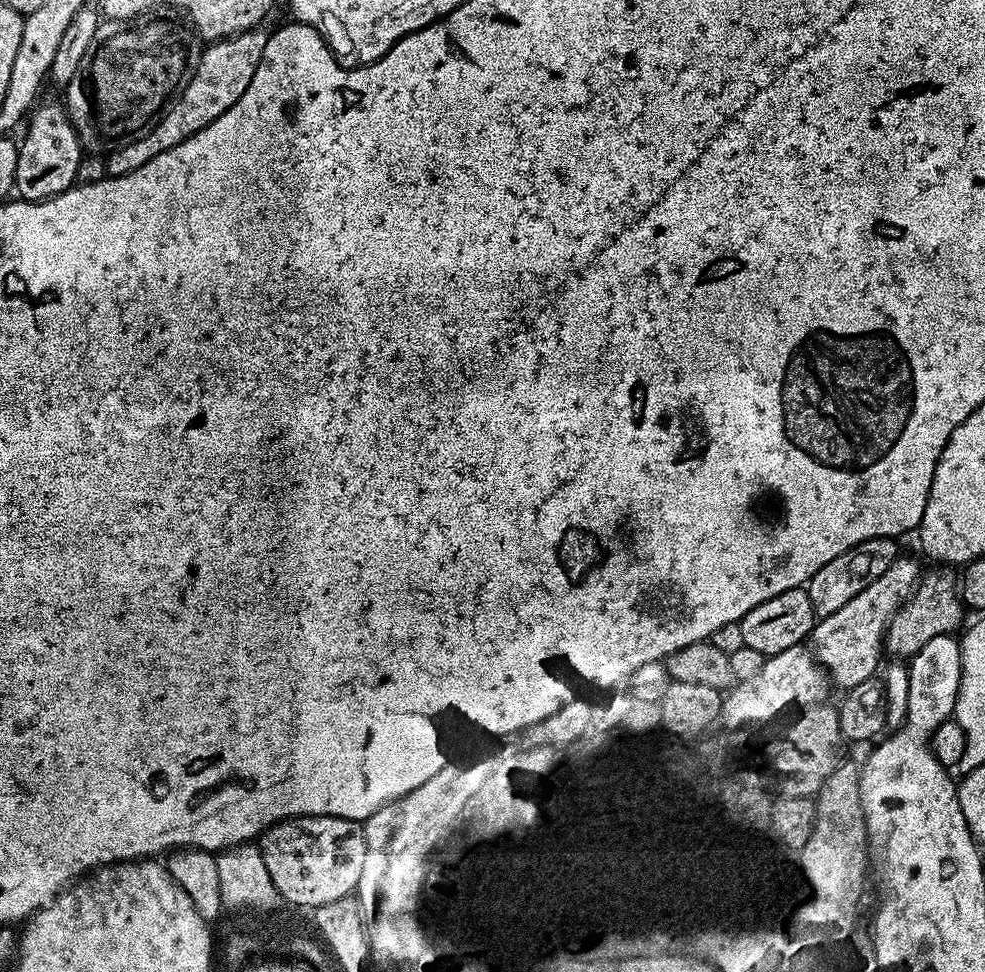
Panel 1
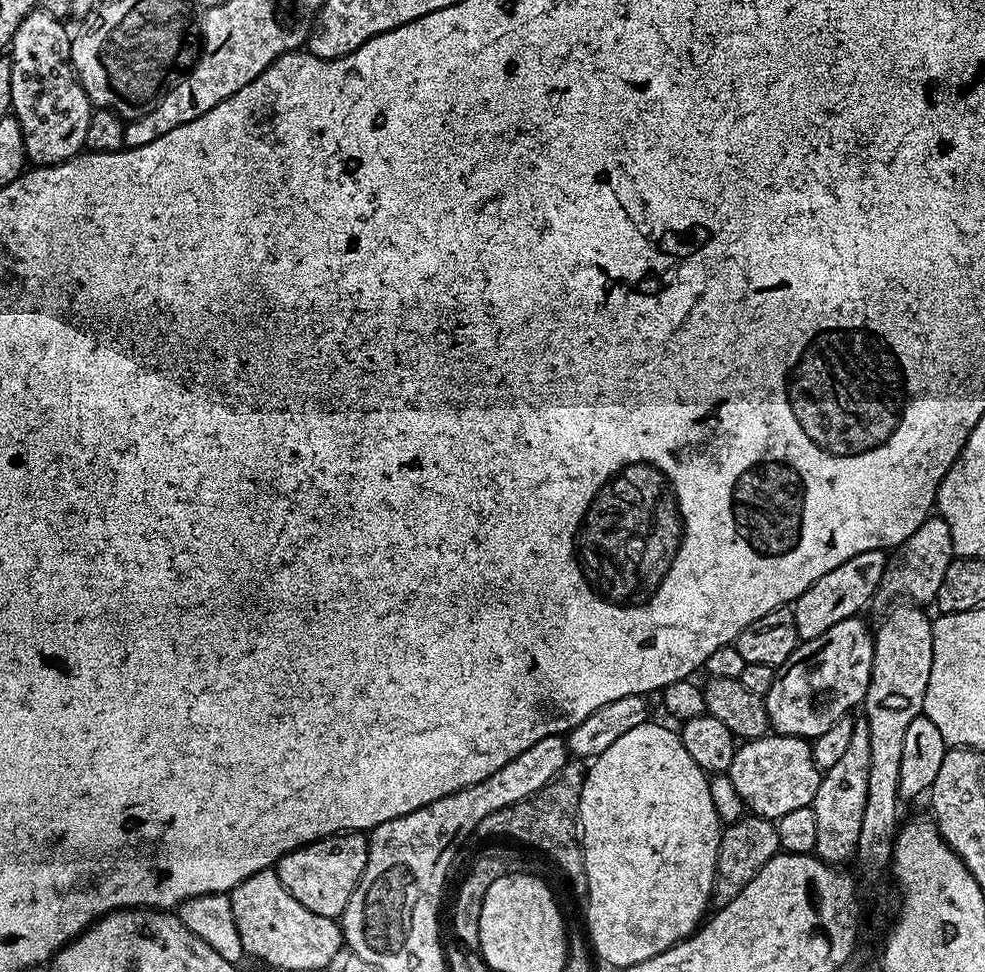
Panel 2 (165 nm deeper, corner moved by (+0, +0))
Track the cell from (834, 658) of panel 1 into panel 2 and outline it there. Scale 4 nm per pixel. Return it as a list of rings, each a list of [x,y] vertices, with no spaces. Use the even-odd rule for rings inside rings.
[[[939,514],[929,516],[922,522],[922,526],[918,526],[918,530],[914,530],[914,534],[910,534],[910,538],[906,538],[906,542],[898,545],[888,556],[888,565],[884,567],[880,579],[879,599],[895,601],[903,598],[917,606],[931,605],[942,586],[946,566],[950,566],[953,558],[950,526],[946,526],[943,516]]]

